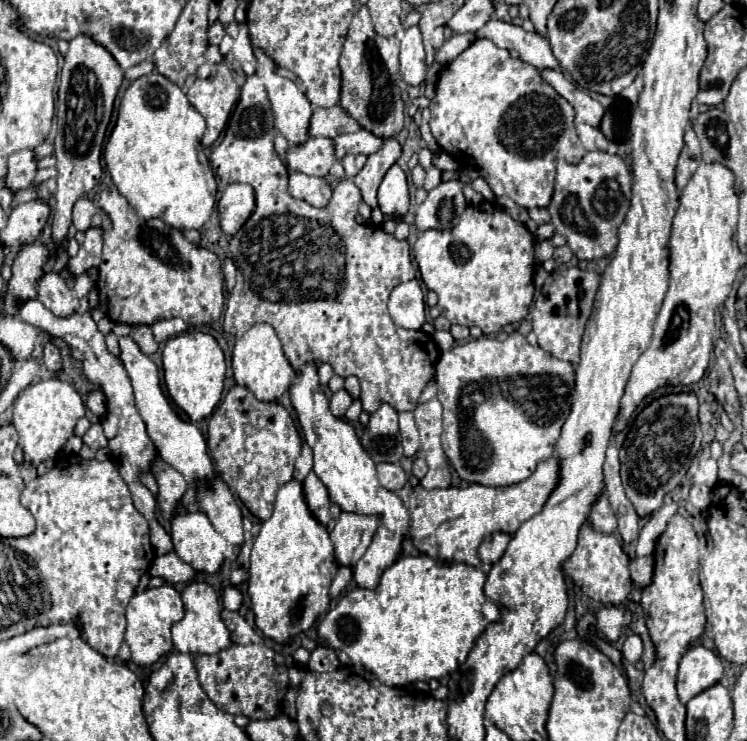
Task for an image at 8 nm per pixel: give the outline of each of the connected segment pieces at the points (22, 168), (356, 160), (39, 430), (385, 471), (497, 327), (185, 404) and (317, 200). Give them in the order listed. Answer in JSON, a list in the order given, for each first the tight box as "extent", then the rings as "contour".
[{"extent":[6,150,38,192],"contour":[[[20,150],[8,158],[8,176],[6,184],[12,192],[18,192],[22,188],[30,188],[34,182],[34,176],[38,172],[38,160],[34,150]]]},{"extent":[340,154,366,178],"contour":[[[348,154],[340,162],[342,162],[344,170],[346,170],[346,178],[354,178],[362,170],[362,166],[366,162],[366,156],[362,156],[362,154],[356,154],[356,156],[354,154]]]},{"extent":[14,378,84,482],"contour":[[[58,378],[42,380],[36,384],[30,384],[26,390],[20,392],[20,396],[14,402],[14,428],[18,430],[18,446],[24,452],[24,460],[20,464],[24,482],[34,480],[36,468],[40,462],[56,458],[60,448],[68,442],[68,438],[74,434],[76,422],[84,416],[84,402],[74,386],[68,382],[62,382]]]},{"extent":[378,464,408,490],"contour":[[[378,464],[378,478],[386,490],[400,490],[408,480],[400,464]]]},{"extent":[412,208,536,336],"contour":[[[466,208],[460,216],[460,222],[452,230],[428,230],[422,232],[412,248],[414,260],[418,262],[422,280],[426,288],[438,294],[438,310],[450,324],[460,326],[478,326],[486,336],[500,332],[504,326],[520,322],[528,316],[530,304],[534,300],[536,286],[532,282],[536,270],[534,258],[534,234],[522,224],[516,222],[508,212],[496,208],[492,212],[480,208]]]},{"extent":[162,332,226,422],"contour":[[[184,332],[184,336],[174,336],[164,346],[162,362],[166,390],[174,404],[182,408],[192,418],[192,422],[210,416],[222,398],[226,378],[224,352],[214,340],[214,336],[204,332]]]},{"extent":[288,172,332,208],"contour":[[[290,172],[288,192],[292,198],[300,198],[316,208],[324,208],[332,198],[332,188],[324,178],[306,176],[302,172]]]}]

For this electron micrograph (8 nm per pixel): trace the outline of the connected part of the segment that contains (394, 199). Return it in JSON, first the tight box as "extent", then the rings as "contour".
{"extent":[378,164,408,216],"contour":[[[398,164],[386,172],[378,188],[378,206],[386,216],[404,216],[408,212],[408,182]]]}

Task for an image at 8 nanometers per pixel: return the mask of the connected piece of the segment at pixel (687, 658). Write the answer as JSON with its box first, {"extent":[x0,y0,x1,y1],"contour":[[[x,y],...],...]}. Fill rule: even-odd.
{"extent":[676,646,724,704],"contour":[[[690,646],[688,650],[684,650],[678,666],[678,680],[676,680],[680,702],[686,704],[702,690],[720,682],[722,670],[724,670],[722,662],[712,650],[704,646]]]}

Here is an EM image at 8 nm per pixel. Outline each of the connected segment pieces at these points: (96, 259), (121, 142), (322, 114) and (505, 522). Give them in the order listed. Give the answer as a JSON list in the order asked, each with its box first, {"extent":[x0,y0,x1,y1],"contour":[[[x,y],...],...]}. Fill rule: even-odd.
[{"extent":[82,228,102,266],"contour":[[[88,228],[86,230],[86,240],[82,244],[82,250],[86,252],[86,262],[90,266],[100,264],[100,252],[102,252],[102,228]]]},{"extent":[104,72,218,230],"contour":[[[152,72],[126,88],[104,160],[118,192],[140,218],[160,218],[178,230],[200,230],[208,222],[218,188],[208,158],[200,150],[204,130],[204,116],[166,76]]]},{"extent":[310,104,360,138],"contour":[[[340,104],[332,108],[316,108],[310,120],[310,136],[326,136],[336,138],[344,132],[358,132],[360,124],[340,108]]]},{"extent":[406,456,558,568],"contour":[[[552,456],[546,462],[542,462],[530,478],[504,488],[468,484],[462,488],[450,486],[426,490],[422,486],[414,486],[406,502],[410,520],[406,538],[410,538],[422,554],[438,562],[462,562],[480,568],[482,566],[482,560],[478,558],[480,540],[500,530],[506,534],[514,534],[514,530],[518,530],[522,522],[530,520],[534,514],[542,510],[556,482],[558,460],[556,456]]]}]

